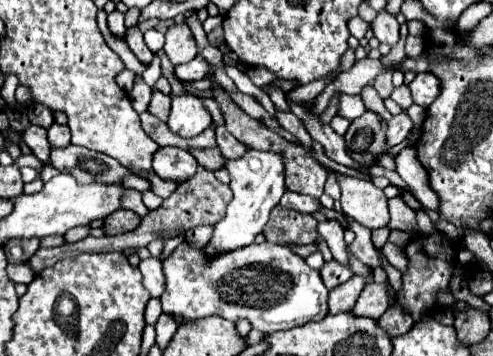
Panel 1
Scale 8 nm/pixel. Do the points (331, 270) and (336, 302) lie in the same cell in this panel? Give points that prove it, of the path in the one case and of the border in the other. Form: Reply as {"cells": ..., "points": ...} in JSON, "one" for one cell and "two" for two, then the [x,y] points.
{"cells":"two","points":[[329,290],[339,287],[340,285],[342,285],[342,283],[348,281],[348,279],[350,279],[350,277],[352,277],[353,274]]}

